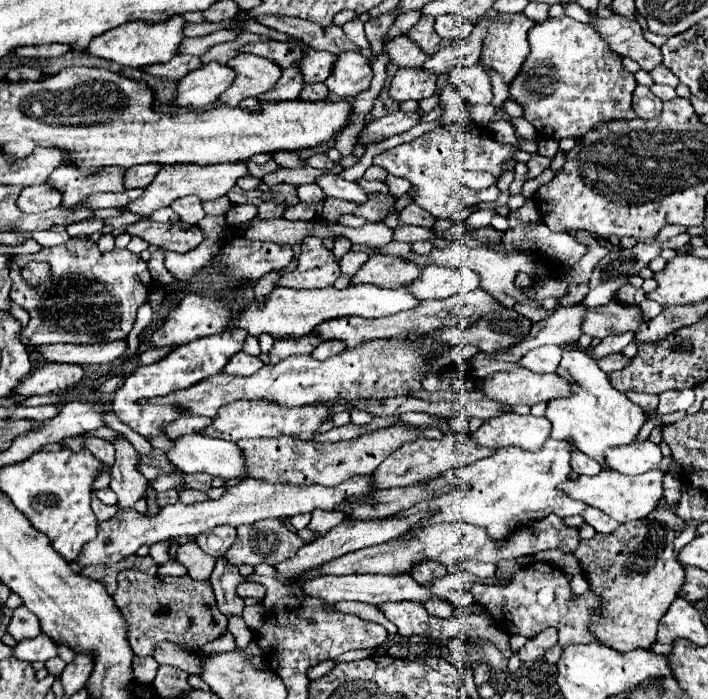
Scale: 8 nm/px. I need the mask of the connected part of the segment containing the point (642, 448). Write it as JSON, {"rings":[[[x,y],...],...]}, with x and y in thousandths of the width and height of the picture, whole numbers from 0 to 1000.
{"rings":[[[915,629],[853,644],[856,667],[876,678],[910,678],[921,670],[929,670],[932,658],[935,658],[932,638]]]}

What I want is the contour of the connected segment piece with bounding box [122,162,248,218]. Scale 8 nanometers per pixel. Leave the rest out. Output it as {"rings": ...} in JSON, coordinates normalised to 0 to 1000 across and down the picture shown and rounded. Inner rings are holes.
{"rings":[[[336,232],[336,235],[305,235],[305,237],[249,237],[249,243],[243,243],[243,237],[232,237],[223,243],[220,255],[203,272],[203,278],[195,286],[184,289],[178,298],[172,298],[172,303],[186,303],[186,306],[209,312],[218,300],[240,295],[249,283],[260,283],[268,278],[280,280],[282,286],[302,286],[302,283],[316,280],[333,263],[333,258],[347,252],[347,249],[350,249],[350,243],[342,232]]]}

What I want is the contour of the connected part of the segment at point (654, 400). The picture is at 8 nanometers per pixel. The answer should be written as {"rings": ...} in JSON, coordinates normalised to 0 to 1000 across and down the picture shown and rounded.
{"rings":[[[884,561],[884,567],[895,575],[895,578],[904,578],[907,581],[907,587],[924,587],[927,581],[929,581],[929,567],[924,567],[924,564],[904,564],[904,561]]]}

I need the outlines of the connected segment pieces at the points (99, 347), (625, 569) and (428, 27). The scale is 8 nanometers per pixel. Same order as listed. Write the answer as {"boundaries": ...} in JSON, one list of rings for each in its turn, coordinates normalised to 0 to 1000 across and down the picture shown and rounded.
{"boundaries":[[[[150,489],[150,492],[130,492],[130,495],[110,495],[110,492],[68,492],[68,495],[48,495],[45,498],[54,509],[65,518],[85,518],[85,521],[153,521],[161,518],[175,501],[178,489]]],[[[938,724],[927,727],[921,735],[915,735],[915,741],[907,741],[904,747],[876,750],[864,764],[842,764],[839,770],[822,773],[816,778],[811,795],[822,810],[833,847],[847,856],[847,876],[836,881],[831,898],[845,921],[867,927],[873,933],[890,933],[898,927],[918,930],[927,916],[929,890],[944,867],[958,856],[958,844],[966,833],[966,813],[960,813],[960,804],[955,804],[955,790],[949,778],[960,755],[963,744],[949,732],[949,727]]],[[[596,20],[596,26],[573,46],[573,52],[588,60],[593,66],[596,74],[602,74],[605,80],[616,77],[621,69],[630,69],[636,60],[624,57],[616,46],[613,46],[613,26],[605,20]]]]}

